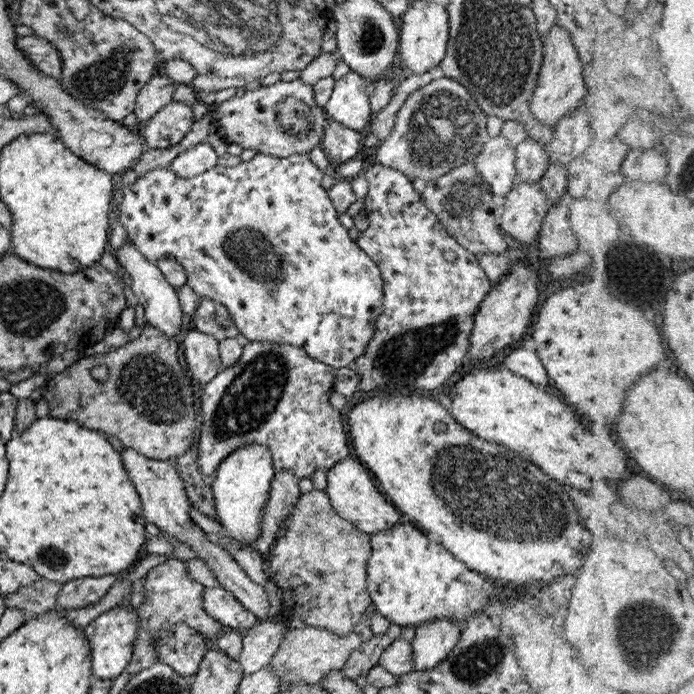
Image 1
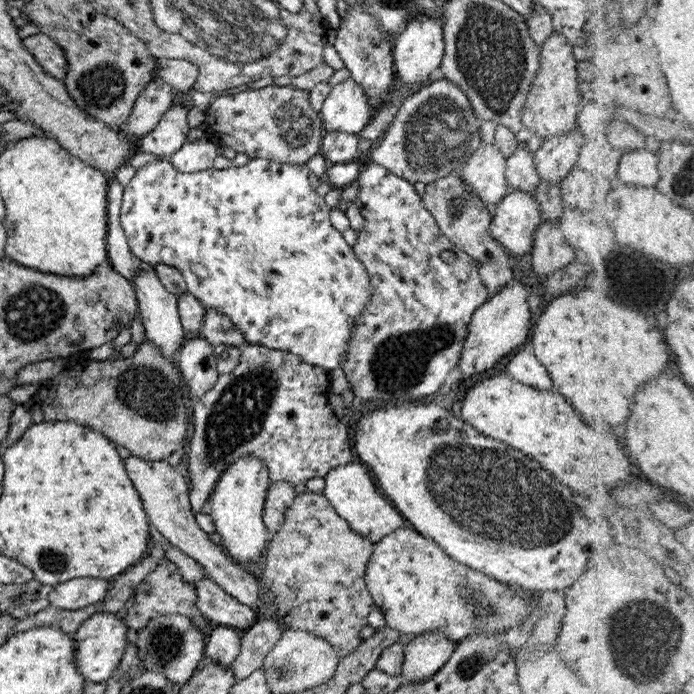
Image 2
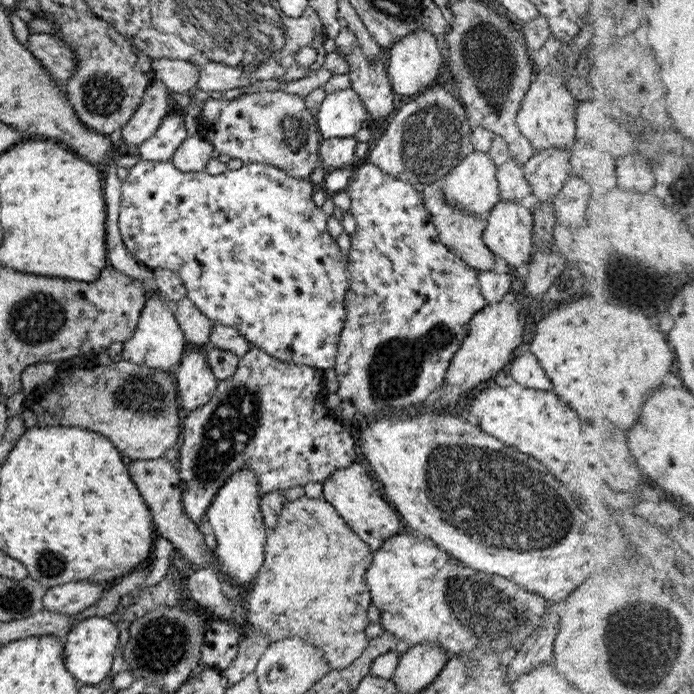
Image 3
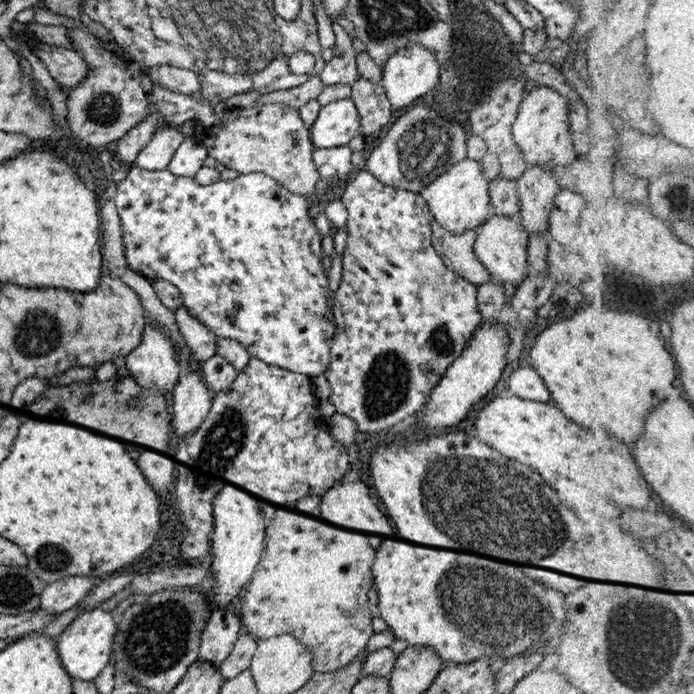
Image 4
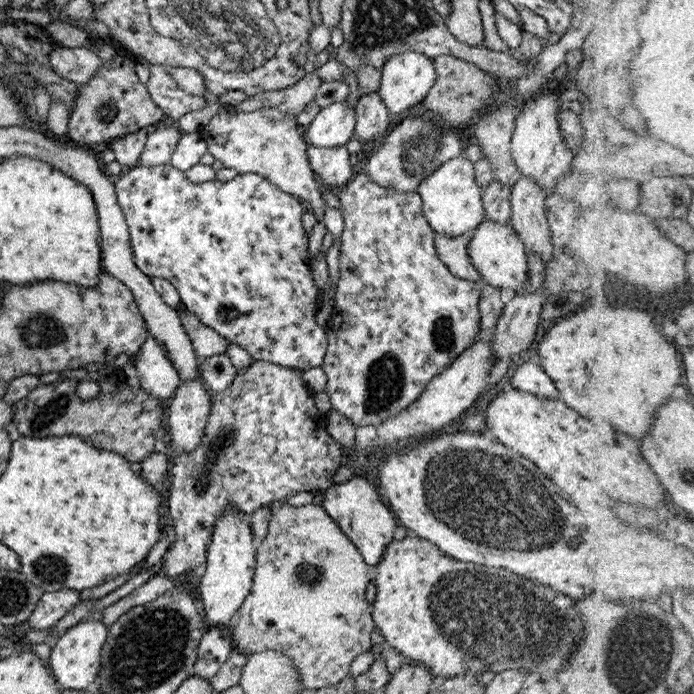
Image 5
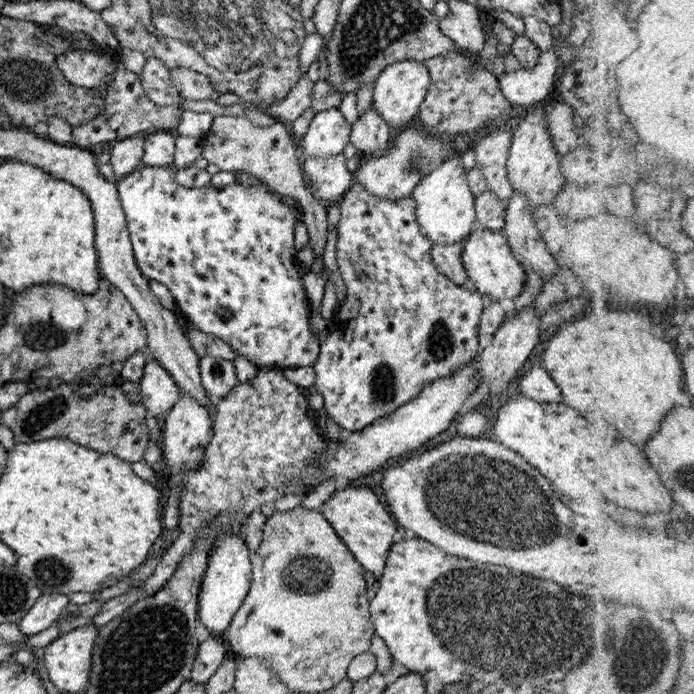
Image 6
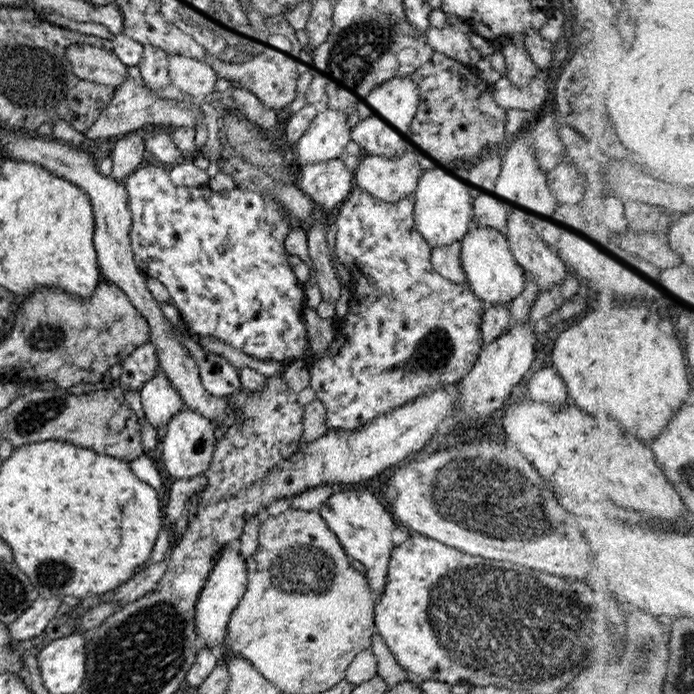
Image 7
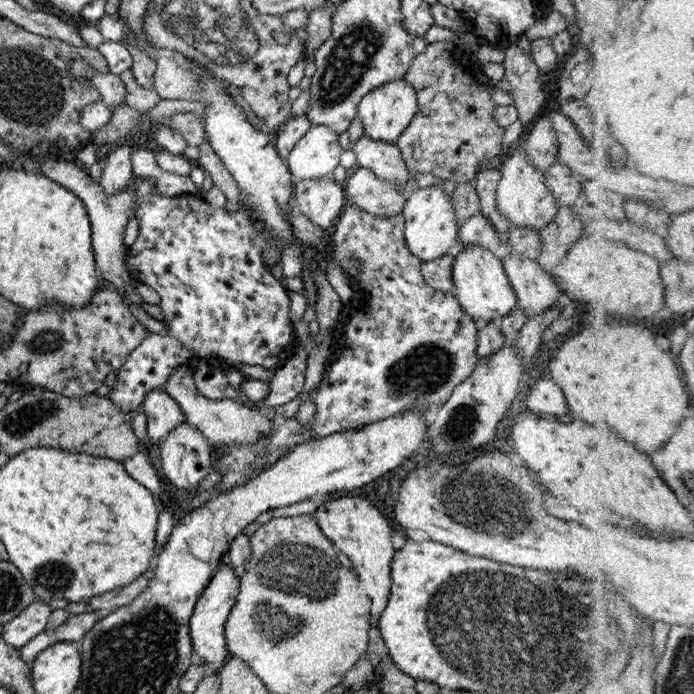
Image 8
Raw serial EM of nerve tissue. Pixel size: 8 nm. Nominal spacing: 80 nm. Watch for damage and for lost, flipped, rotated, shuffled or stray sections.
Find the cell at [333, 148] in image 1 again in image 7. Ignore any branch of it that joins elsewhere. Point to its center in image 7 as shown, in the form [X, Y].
[328, 184]

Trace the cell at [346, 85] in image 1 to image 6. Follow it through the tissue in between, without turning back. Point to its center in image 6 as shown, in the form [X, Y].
[328, 132]

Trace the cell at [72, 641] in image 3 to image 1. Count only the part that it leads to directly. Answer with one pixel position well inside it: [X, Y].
[112, 637]

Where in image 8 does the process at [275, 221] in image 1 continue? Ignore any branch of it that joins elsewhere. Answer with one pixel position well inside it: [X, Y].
[220, 304]

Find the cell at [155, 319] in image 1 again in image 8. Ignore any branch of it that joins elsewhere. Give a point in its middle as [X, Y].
[163, 415]

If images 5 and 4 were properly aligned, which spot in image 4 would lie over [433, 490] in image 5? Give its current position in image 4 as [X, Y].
[430, 500]

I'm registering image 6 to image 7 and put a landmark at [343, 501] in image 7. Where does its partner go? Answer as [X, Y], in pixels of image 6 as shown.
[341, 504]

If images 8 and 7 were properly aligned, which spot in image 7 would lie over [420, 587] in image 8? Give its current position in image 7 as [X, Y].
[422, 584]

